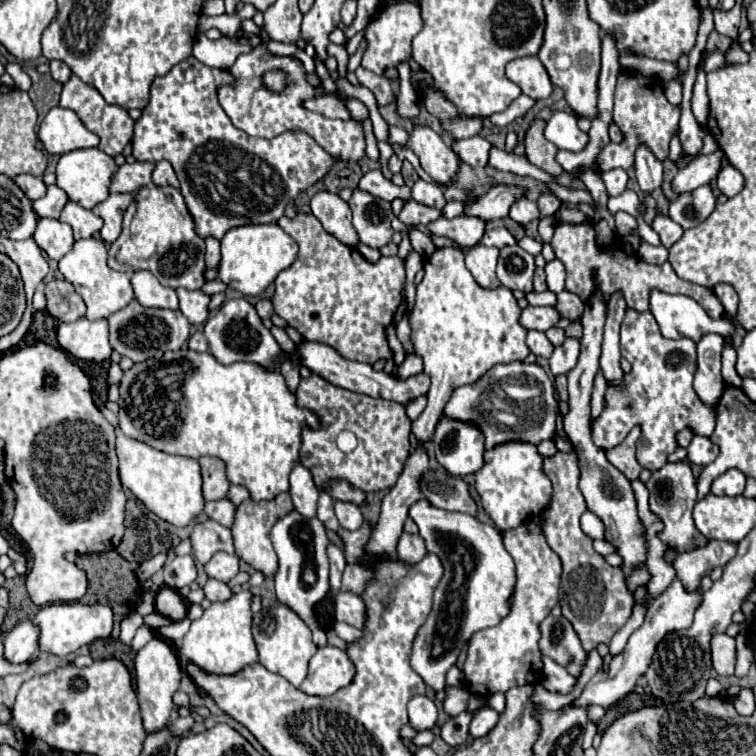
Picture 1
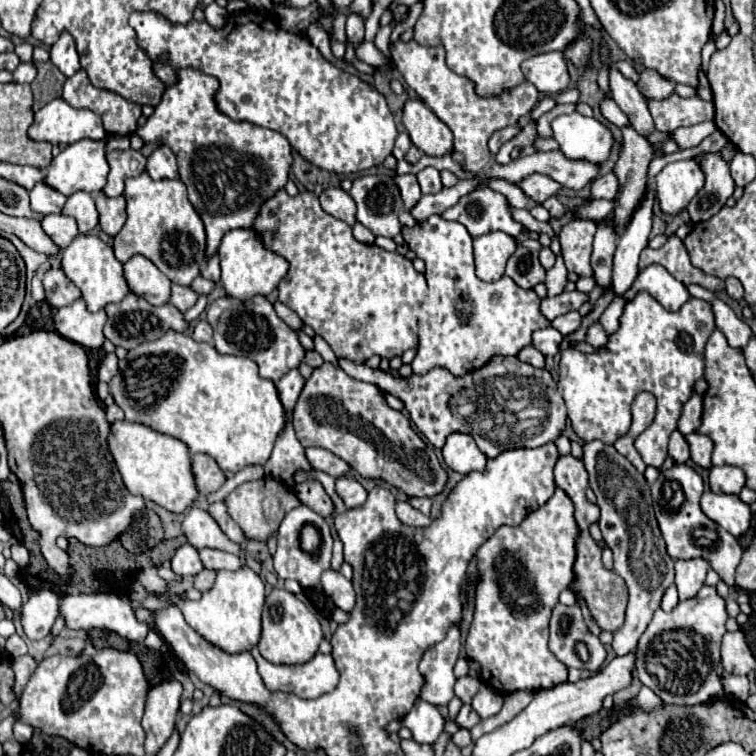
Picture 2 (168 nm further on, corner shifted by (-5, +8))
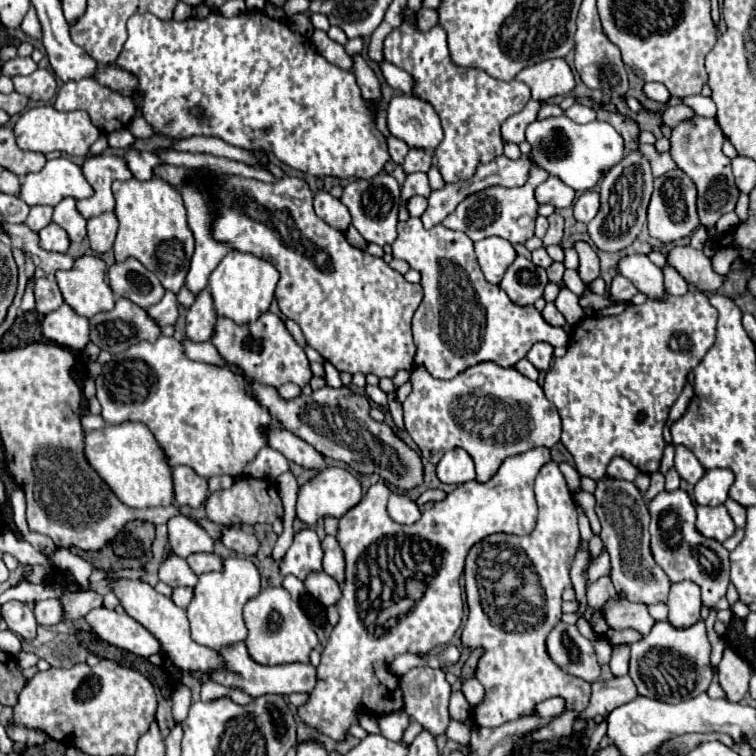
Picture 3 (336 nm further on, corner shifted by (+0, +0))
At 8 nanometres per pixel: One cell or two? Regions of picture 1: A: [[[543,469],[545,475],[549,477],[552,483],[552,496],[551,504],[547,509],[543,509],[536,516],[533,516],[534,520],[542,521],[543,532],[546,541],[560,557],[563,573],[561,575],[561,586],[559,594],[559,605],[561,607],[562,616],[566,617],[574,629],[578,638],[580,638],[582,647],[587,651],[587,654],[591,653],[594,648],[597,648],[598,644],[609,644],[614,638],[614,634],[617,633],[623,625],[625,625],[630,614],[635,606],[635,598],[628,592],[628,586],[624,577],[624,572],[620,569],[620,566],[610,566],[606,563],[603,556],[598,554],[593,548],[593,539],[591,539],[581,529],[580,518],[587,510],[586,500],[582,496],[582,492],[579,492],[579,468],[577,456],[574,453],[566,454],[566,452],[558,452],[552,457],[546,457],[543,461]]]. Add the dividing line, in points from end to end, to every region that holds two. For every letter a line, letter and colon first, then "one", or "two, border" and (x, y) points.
A: one

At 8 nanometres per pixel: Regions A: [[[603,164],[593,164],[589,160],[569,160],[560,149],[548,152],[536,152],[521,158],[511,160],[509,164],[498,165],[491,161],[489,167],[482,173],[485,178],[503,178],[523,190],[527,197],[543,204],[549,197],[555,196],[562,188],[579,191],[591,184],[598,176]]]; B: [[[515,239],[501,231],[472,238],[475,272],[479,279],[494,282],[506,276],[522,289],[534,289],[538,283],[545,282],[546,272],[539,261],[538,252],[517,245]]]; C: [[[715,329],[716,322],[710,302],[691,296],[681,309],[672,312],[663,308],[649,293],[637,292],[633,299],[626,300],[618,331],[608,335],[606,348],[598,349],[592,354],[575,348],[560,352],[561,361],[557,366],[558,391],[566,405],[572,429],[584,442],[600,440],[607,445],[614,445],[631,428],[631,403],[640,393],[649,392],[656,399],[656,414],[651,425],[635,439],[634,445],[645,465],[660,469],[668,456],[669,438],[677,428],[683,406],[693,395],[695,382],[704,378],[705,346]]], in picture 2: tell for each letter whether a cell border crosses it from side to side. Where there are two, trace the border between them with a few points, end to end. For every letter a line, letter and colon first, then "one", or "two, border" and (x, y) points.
A: two, border (517, 184), (528, 174), (541, 172), (546, 176), (550, 176), (562, 187)
B: two, border (518, 245), (506, 261), (504, 275)
C: one

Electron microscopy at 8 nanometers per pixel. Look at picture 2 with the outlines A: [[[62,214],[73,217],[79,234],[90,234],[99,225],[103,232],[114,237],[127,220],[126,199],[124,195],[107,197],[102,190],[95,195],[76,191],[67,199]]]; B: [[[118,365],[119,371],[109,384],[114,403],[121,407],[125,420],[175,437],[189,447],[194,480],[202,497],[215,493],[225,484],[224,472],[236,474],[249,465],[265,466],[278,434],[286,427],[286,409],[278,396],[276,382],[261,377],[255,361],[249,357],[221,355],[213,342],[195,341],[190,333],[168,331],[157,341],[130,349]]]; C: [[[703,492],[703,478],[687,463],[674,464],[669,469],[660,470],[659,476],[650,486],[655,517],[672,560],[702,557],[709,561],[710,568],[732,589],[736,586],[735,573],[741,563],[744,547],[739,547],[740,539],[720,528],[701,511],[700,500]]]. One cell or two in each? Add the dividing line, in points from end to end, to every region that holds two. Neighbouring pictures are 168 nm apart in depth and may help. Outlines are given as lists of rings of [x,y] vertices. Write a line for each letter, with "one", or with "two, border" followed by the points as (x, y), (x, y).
A: two, border (94, 195), (93, 200), (98, 213), (98, 224)
B: two, border (192, 454), (194, 452), (204, 452), (211, 456), (224, 471)
C: one

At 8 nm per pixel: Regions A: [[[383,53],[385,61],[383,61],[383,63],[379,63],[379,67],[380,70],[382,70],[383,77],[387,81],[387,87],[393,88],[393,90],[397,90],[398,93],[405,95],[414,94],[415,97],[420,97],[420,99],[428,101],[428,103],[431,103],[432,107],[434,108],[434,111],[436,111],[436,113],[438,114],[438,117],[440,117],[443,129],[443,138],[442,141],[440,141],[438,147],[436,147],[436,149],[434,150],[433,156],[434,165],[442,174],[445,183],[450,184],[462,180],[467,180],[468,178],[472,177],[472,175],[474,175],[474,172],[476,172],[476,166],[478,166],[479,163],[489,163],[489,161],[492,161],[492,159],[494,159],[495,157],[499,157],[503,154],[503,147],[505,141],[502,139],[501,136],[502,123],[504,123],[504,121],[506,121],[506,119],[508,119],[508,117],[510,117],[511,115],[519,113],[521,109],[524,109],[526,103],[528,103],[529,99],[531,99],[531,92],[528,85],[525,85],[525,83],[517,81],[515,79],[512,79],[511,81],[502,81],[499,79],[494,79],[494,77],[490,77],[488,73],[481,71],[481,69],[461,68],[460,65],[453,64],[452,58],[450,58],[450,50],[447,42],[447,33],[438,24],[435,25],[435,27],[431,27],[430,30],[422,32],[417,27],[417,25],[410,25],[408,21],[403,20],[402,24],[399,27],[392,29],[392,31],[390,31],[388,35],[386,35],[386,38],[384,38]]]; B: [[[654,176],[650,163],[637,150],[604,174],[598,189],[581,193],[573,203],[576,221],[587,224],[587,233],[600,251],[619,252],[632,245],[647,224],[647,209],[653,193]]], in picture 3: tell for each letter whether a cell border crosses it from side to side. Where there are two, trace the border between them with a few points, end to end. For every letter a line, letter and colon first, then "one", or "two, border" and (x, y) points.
A: two, border (385, 61), (388, 60), (403, 68), (414, 79), (416, 83), (414, 93)
B: two, border (598, 189), (599, 206), (597, 212), (587, 224)

